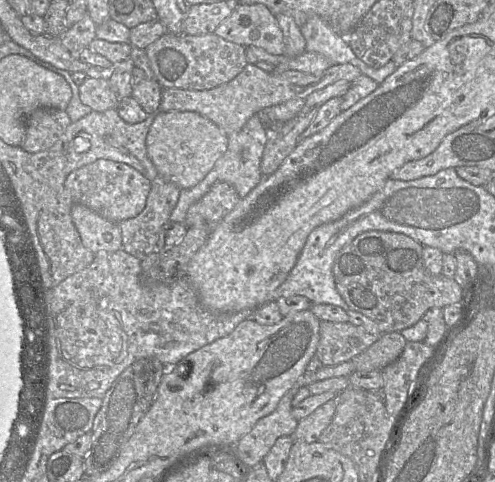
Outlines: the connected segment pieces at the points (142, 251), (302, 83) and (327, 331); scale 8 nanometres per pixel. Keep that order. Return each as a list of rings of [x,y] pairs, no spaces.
[[[161,175],[151,183],[144,209],[135,217],[118,223],[126,252],[143,260],[156,250],[162,227],[170,221],[180,188]]]
[[[248,63],[234,79],[208,90],[163,88],[159,111],[191,111],[199,113],[215,123],[227,135],[230,135],[241,130],[247,121],[262,109],[282,104],[291,99],[306,99],[311,93],[337,81],[353,82],[361,74],[358,67],[349,63],[332,65],[319,75],[297,70],[266,72],[255,64]]]
[[[320,321],[316,356],[324,366],[334,366],[361,354],[379,339],[349,322]]]

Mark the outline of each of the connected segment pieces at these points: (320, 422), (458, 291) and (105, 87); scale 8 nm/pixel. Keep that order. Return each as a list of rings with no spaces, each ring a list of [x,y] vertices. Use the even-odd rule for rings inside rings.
[[[331,399],[307,417],[299,420],[295,432],[290,435],[293,437],[293,442],[303,441],[312,443],[318,441],[322,432],[331,423],[336,407],[336,400]]]
[[[377,230],[363,232],[343,247],[335,258],[333,276],[336,289],[350,310],[375,321],[381,333],[400,332],[411,327],[430,308],[462,305],[463,288],[454,278],[430,274],[424,264],[423,248],[422,244],[402,233]]]
[[[87,77],[78,88],[82,103],[93,111],[116,109],[119,104],[119,100],[106,78]]]

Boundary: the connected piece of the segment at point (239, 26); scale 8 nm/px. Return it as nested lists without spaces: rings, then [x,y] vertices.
[[[238,4],[214,32],[244,47],[255,46],[272,55],[282,55],[285,44],[277,18],[263,4]]]

